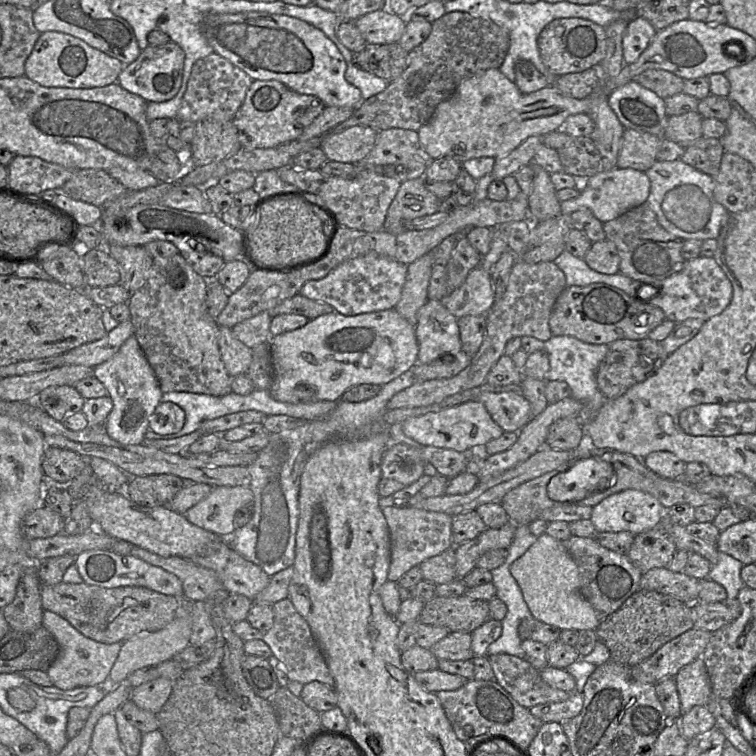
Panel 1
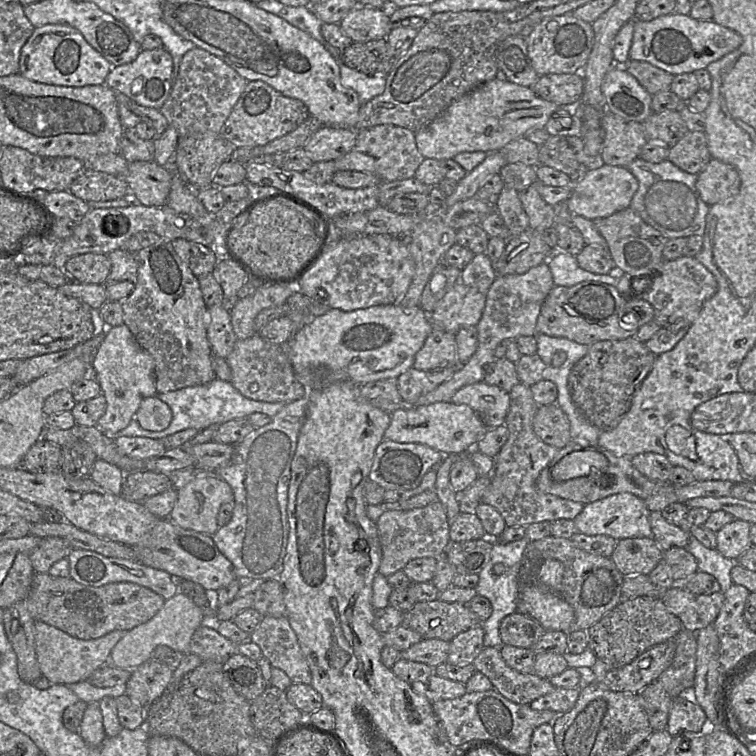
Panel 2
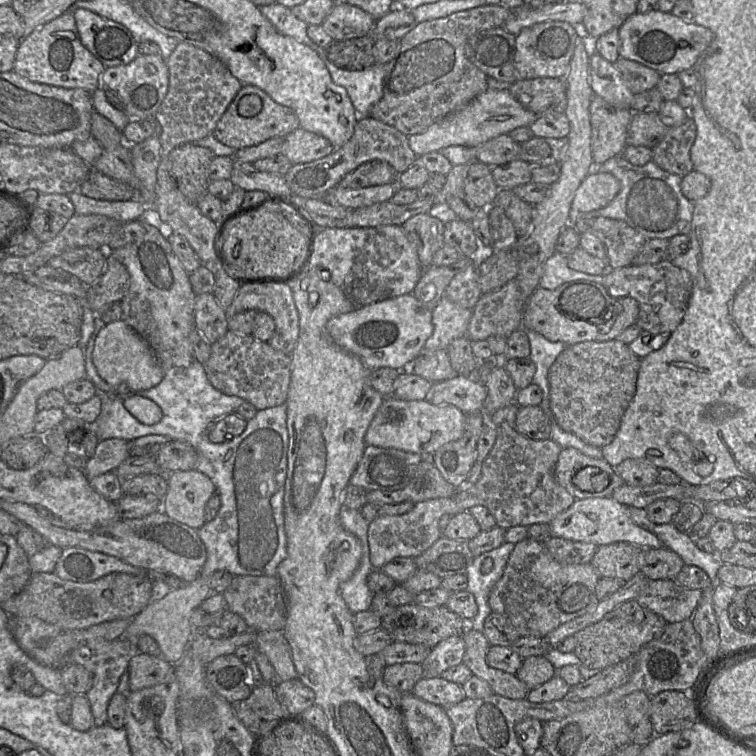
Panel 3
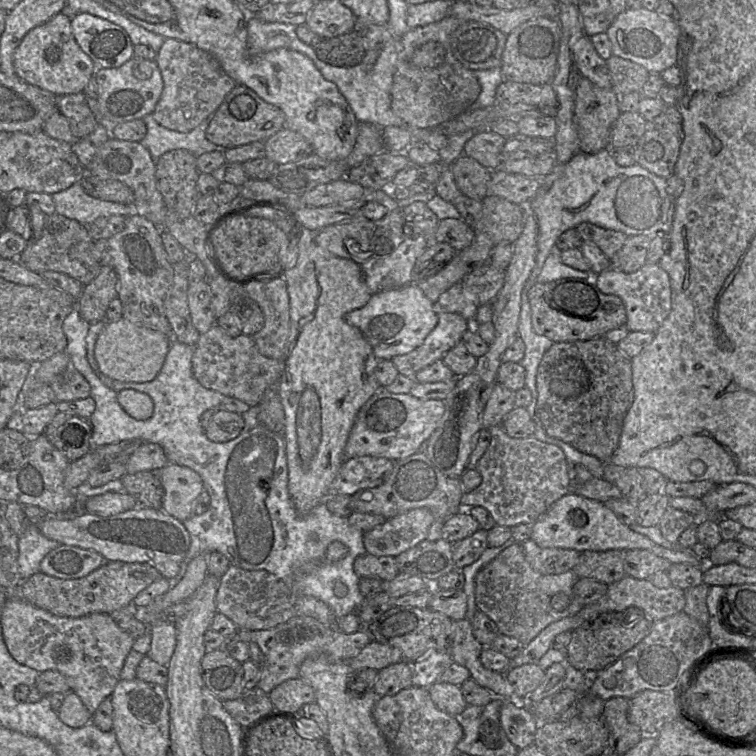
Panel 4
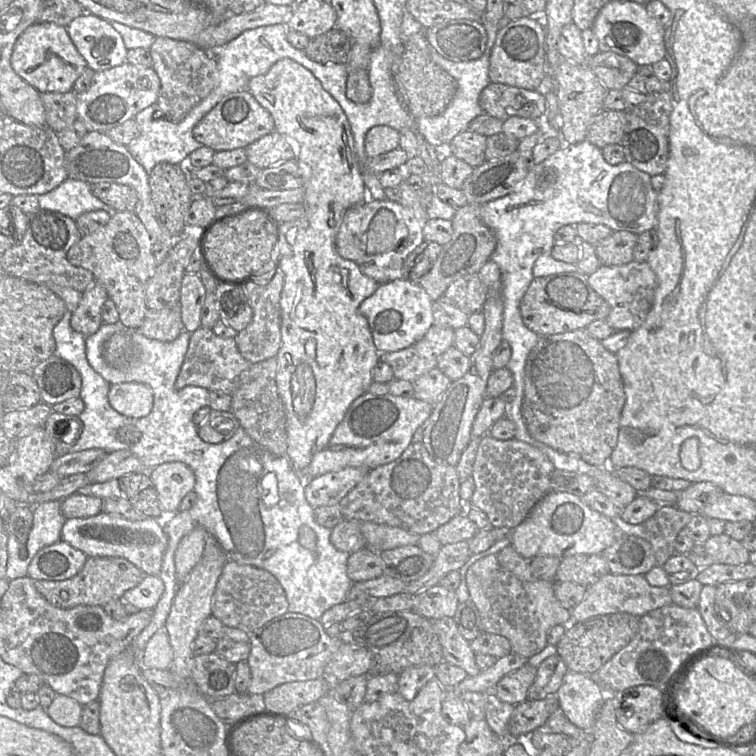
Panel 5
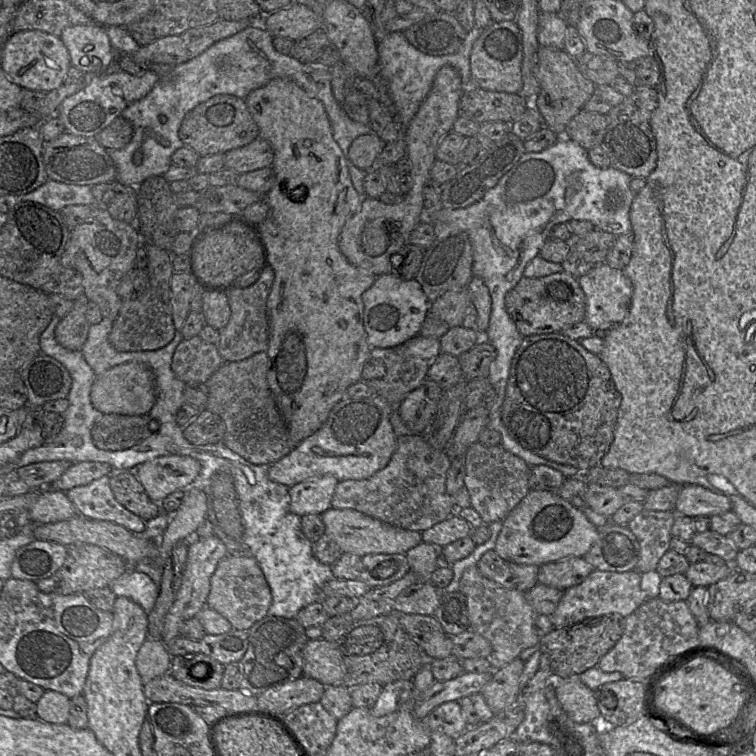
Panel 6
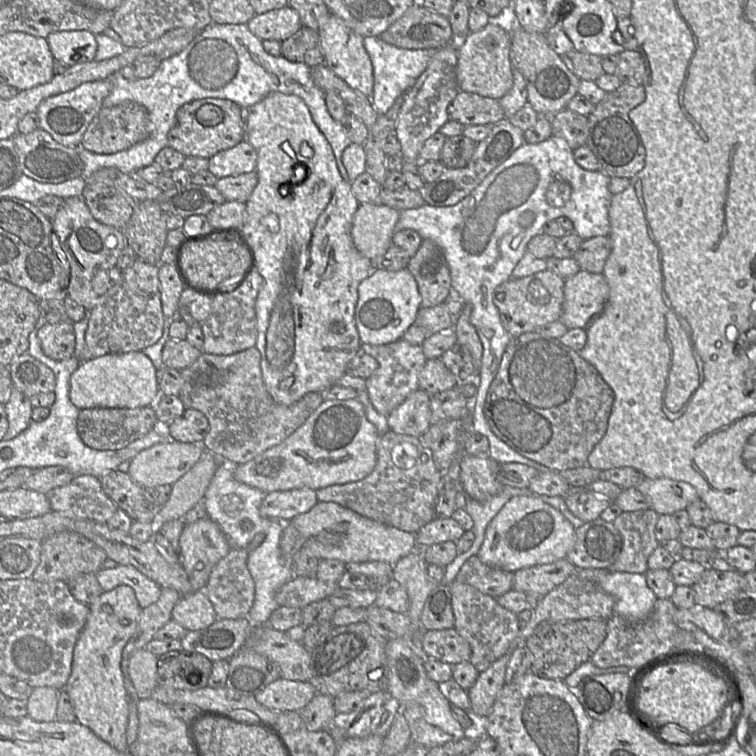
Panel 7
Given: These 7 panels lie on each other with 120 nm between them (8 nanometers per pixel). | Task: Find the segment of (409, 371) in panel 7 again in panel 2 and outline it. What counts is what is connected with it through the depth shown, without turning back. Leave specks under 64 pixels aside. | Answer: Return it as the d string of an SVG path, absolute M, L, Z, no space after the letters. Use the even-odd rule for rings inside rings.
M459 281L442 297L429 314L433 326L456 334L467 326L476 326L486 303L486 293Z

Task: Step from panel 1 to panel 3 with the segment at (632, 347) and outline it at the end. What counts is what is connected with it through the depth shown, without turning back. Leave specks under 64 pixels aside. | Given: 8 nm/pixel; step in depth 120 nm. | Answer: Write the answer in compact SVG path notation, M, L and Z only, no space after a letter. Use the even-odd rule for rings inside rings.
M617 339L568 345L548 370L554 421L562 430L589 445L602 448L610 444L635 395L640 363L641 358Z

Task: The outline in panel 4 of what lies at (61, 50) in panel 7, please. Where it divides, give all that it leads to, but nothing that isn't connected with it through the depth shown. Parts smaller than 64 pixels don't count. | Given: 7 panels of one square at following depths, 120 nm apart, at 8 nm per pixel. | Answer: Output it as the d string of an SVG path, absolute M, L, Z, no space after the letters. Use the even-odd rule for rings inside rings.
M82 13L71 18L71 28L97 68L118 68L134 57L134 44L127 32L108 20Z

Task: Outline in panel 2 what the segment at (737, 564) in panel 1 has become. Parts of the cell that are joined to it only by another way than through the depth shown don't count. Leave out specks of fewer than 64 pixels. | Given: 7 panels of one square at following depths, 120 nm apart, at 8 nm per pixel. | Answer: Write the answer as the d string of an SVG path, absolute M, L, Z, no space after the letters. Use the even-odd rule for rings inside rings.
M690 535L685 549L697 561L698 570L713 575L719 585L720 592L725 593L733 584L731 569L736 564L735 560L723 556L716 548L707 548L694 536Z

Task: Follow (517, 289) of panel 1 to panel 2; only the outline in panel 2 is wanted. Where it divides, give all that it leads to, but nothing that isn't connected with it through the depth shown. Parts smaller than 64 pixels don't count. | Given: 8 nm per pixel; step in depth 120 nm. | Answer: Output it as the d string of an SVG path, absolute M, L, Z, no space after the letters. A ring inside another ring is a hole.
M547 262L531 267L522 274L497 276L486 293L485 307L481 319L476 325L478 332L476 352L466 363L459 365L449 379L420 397L414 406L450 401L462 387L484 381L486 369L496 360L494 352L501 341L538 334L536 323L541 306L554 286Z

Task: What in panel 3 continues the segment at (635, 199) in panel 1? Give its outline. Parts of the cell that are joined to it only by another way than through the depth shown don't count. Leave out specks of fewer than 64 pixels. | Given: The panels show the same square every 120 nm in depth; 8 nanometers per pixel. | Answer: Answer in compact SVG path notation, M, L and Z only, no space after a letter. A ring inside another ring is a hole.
M591 172L580 183L571 204L571 223L582 214L606 207L619 193L621 184L610 173Z

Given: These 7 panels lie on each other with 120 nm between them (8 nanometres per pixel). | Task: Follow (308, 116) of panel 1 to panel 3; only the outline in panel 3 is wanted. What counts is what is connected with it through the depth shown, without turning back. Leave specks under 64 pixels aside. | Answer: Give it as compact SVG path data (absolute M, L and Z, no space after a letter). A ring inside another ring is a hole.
M244 85L218 121L213 136L224 145L240 150L275 137L285 137L300 128L296 113L275 102L266 92L253 85Z

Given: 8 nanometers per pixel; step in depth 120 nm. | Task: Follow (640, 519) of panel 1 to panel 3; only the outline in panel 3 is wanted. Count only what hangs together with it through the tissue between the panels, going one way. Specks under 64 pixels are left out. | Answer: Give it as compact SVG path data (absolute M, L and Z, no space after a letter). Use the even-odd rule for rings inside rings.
M611 496L576 499L567 510L550 522L552 536L591 543L598 547L615 542L627 542L643 549L664 547L653 532L637 526L631 520L628 507Z

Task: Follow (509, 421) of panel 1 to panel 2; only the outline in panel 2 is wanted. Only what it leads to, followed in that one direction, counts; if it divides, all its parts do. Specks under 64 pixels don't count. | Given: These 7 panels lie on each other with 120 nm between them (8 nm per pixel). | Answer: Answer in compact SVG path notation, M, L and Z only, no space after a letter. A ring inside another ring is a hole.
M482 381L462 387L450 401L470 406L490 429L504 425L510 407L510 394Z

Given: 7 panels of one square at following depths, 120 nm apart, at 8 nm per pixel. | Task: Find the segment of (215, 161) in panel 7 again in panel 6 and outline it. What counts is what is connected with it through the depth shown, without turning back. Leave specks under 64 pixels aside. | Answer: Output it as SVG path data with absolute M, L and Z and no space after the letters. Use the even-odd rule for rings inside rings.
M260 138L251 143L230 150L224 155L224 169L232 170L237 174L245 174L271 166L274 152L271 145Z

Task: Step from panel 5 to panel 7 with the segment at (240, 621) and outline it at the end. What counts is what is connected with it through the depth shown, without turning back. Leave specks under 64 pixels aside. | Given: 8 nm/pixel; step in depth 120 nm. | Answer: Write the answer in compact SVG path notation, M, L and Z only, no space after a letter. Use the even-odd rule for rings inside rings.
M258 533L245 549L231 549L211 570L205 593L220 619L247 618L255 598L255 584L247 567L248 554L256 549L265 535Z

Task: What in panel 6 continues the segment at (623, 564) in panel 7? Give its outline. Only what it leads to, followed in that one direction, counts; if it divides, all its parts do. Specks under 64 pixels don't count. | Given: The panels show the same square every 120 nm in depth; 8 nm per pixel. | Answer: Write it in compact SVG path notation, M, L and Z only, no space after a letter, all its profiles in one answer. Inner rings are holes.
M643 510L628 524L640 545L640 558L634 571L643 574L656 569L659 560L669 551L675 511Z

